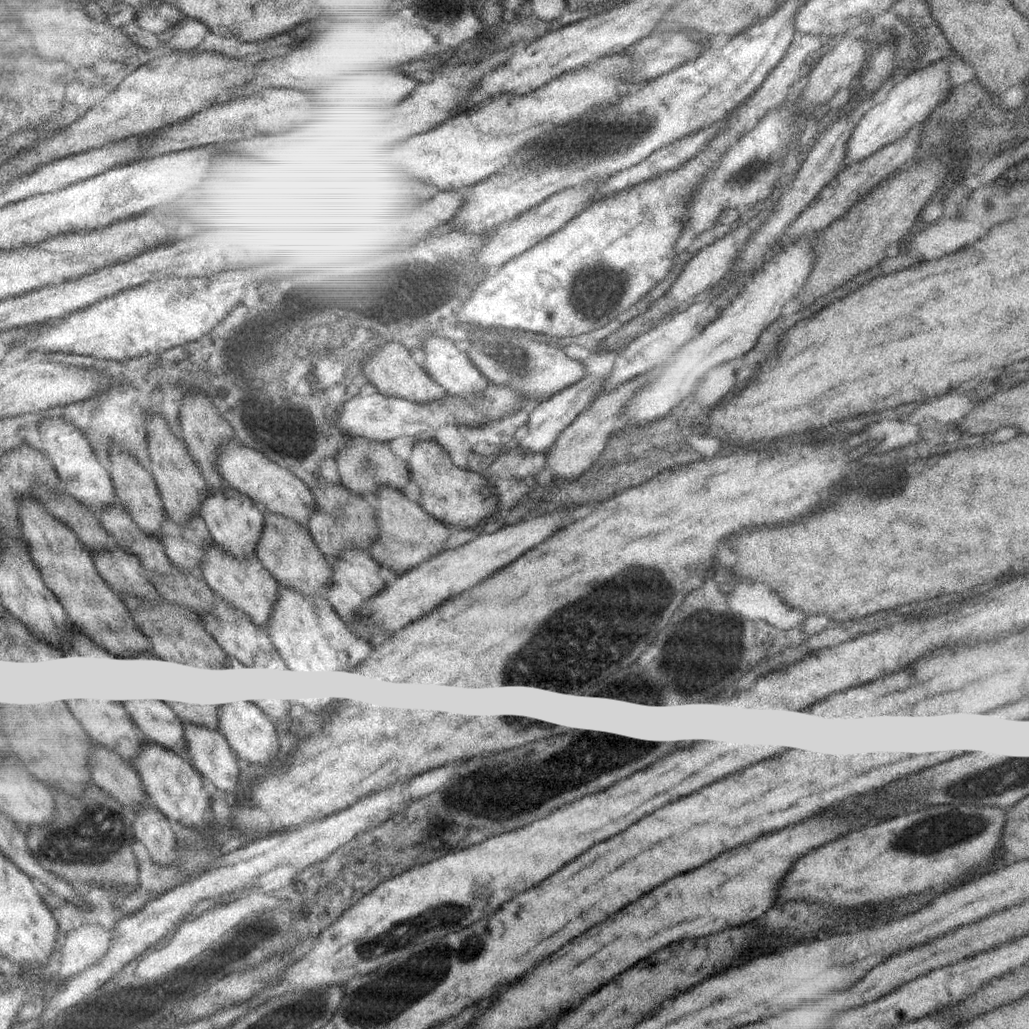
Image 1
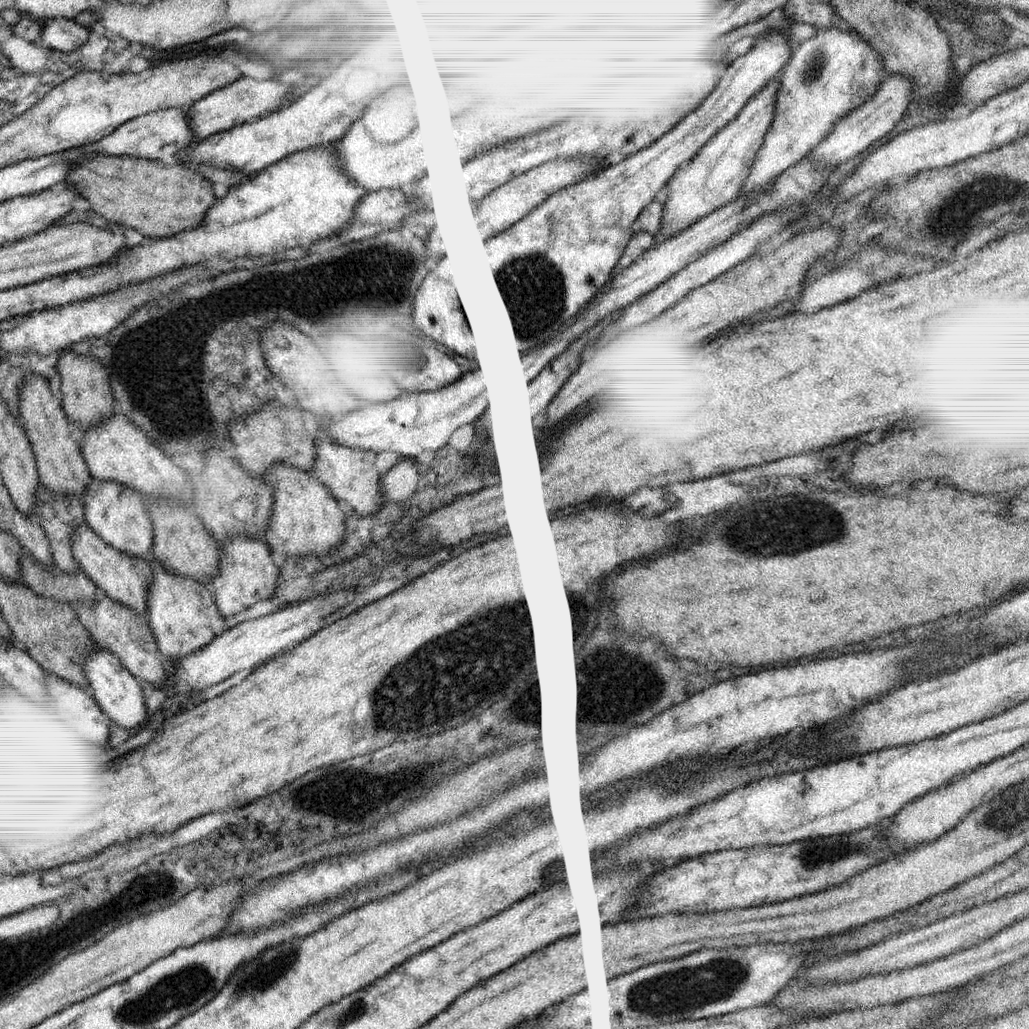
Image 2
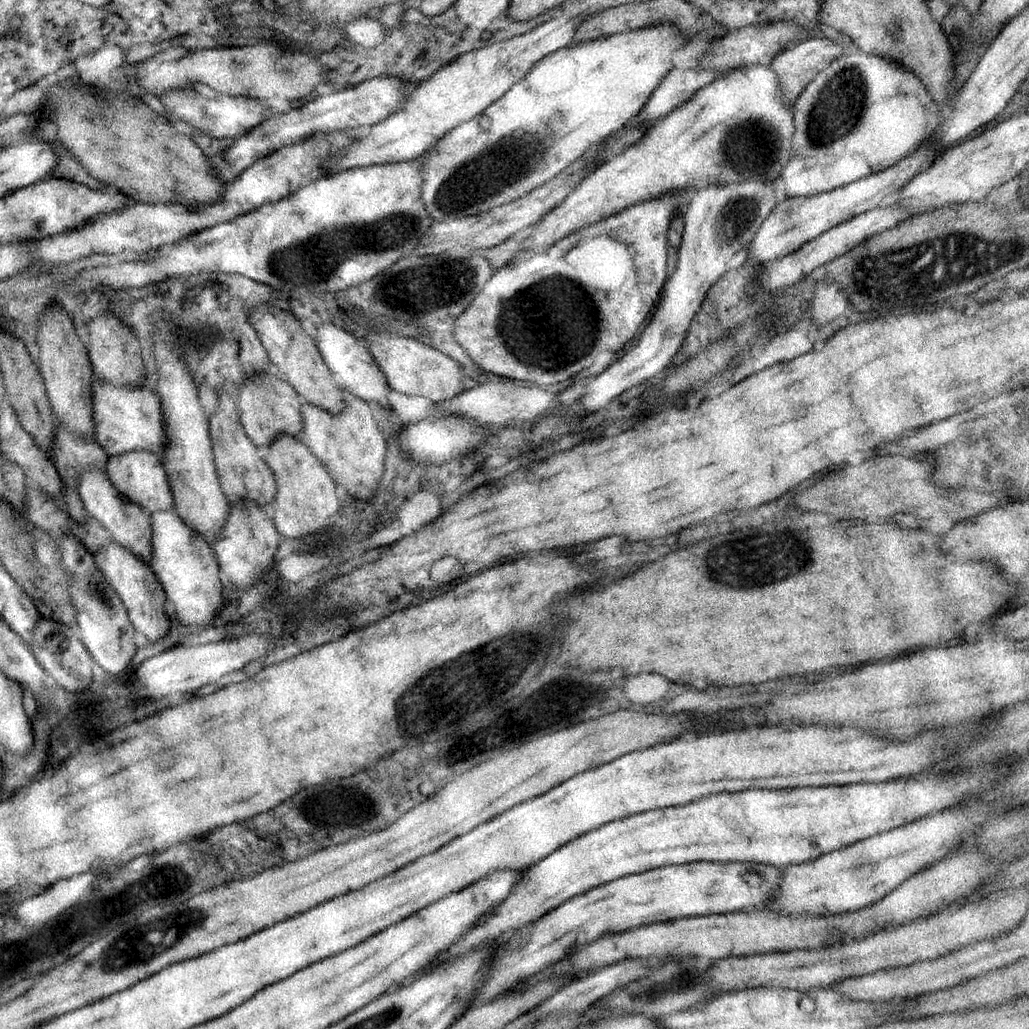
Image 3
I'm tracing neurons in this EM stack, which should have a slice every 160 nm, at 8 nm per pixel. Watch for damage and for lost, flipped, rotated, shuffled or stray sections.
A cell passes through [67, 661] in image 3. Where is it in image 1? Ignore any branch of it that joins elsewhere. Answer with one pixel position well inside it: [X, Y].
[209, 751]

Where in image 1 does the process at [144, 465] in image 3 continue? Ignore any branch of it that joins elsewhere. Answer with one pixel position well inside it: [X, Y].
[234, 520]

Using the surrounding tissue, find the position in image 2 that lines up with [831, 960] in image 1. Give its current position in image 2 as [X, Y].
[747, 959]

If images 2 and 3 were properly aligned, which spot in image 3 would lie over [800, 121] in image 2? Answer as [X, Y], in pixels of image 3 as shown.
[820, 159]

